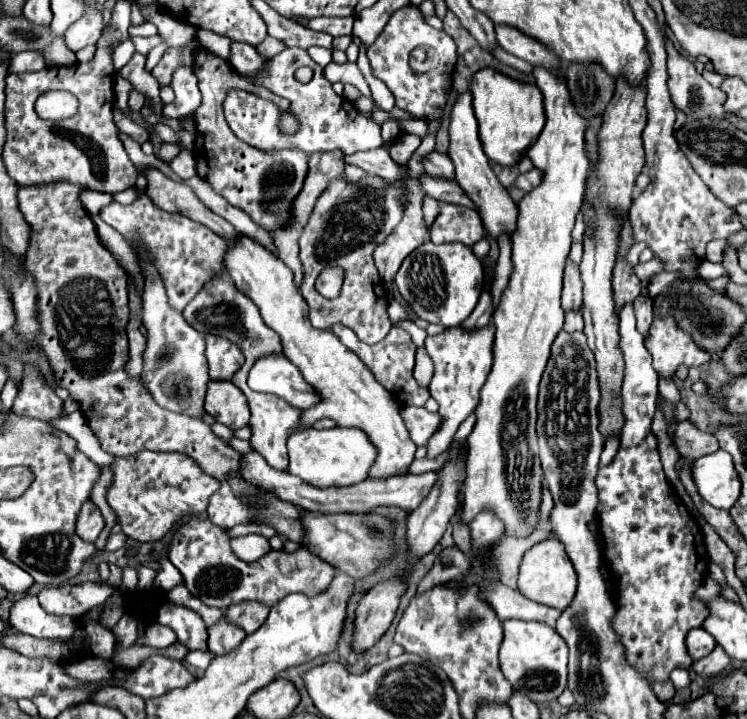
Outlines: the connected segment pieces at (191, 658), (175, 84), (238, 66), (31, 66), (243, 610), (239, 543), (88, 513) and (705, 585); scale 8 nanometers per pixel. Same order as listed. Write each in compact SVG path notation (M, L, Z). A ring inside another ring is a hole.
M191 651L187 657L185 657L185 663L191 665L191 667L197 667L197 669L207 669L209 663L215 659L215 655L211 655L211 651Z
M181 67L173 73L171 87L175 91L175 101L163 105L161 115L165 119L181 119L187 113L193 113L201 105L201 93L197 87L197 77L191 67Z
M231 43L231 65L241 75L253 75L261 65L265 63L265 57L261 57L253 45L249 43Z
M25 51L17 53L9 61L9 73L25 73L25 71L39 71L45 67L45 61L41 53L37 51Z
M237 603L235 607L227 609L227 619L237 623L247 633L259 629L259 625L265 623L267 615L269 615L269 607L263 607L263 603Z
M249 533L247 537L237 537L231 541L231 549L235 551L235 555L243 561L255 561L261 559L269 549L269 539L257 533Z
M87 501L83 507L81 507L81 513L79 513L79 519L77 519L77 535L85 541L95 541L99 537L99 533L103 531L105 527L105 519L99 511L99 507L91 501Z
M706 577L705 579L707 580L704 580L697 591L693 593L693 599L697 598L699 600L707 602L721 593L721 587L717 585L717 583L713 579L711 579L710 577Z

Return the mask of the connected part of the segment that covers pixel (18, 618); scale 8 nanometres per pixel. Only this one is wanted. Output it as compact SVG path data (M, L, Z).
M27 595L11 607L9 625L39 639L71 639L79 629L79 619L49 615L39 605L37 595Z

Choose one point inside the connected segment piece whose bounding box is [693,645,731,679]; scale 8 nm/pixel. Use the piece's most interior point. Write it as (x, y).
(717, 660)

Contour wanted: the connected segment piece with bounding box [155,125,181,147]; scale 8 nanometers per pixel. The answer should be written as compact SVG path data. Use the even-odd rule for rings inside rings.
M157 125L157 127L155 127L155 131L161 135L161 139L163 139L165 143L175 143L175 145L179 145L179 147L181 147L179 137L177 137L177 133L175 133L171 127L167 127L167 125Z

